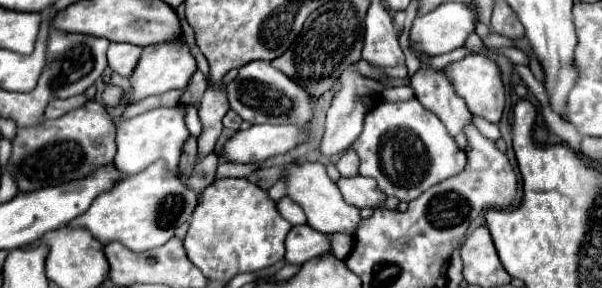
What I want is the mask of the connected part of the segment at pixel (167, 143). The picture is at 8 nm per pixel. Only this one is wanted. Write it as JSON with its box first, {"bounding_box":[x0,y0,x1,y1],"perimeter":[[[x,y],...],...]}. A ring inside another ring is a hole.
{"bounding_box":[113,101,189,175],"perimeter":[[[179,101],[175,107],[155,107],[129,121],[121,121],[117,127],[117,155],[113,161],[115,167],[123,175],[133,175],[143,171],[151,163],[165,159],[167,169],[175,171],[183,153],[183,145],[189,137],[189,131],[185,127],[185,107],[187,105]]]}

